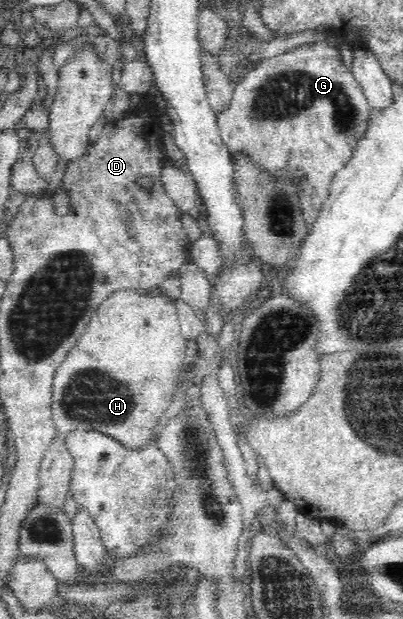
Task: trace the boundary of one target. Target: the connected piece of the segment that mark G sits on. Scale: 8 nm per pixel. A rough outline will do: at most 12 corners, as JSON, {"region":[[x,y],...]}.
{"region":[[339,49],[244,67],[231,157],[288,171],[313,223],[371,119]]}

